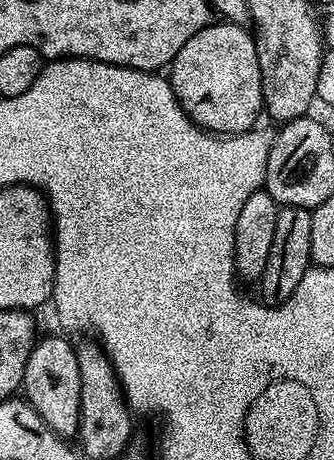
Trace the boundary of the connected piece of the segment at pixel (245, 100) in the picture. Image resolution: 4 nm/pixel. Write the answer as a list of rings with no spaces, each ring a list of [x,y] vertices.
[[[217,20],[195,32],[179,48],[167,77],[173,85],[173,95],[194,126],[221,136],[254,129],[253,121],[263,110],[257,47],[254,35],[244,25]]]

